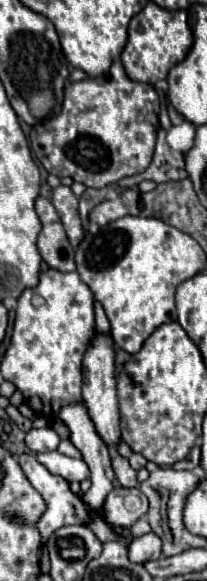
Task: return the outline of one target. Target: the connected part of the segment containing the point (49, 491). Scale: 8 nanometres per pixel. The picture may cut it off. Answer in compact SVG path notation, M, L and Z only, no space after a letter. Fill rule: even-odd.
M21 454L21 456L17 456L17 462L19 462L19 466L23 468L23 472L25 472L27 480L31 482L31 486L33 486L33 488L45 498L45 502L47 502L47 512L45 512L45 514L39 518L39 522L37 522L37 528L39 528L39 532L41 532L41 536L43 536L41 552L43 552L43 546L45 546L47 538L49 538L55 530L59 530L59 528L63 528L63 526L69 526L69 524L89 524L89 522L91 522L91 516L89 516L91 510L85 508L83 500L81 500L77 494L71 492L69 484L67 484L63 478L51 474L45 466L41 466L41 464L35 460L33 454Z

